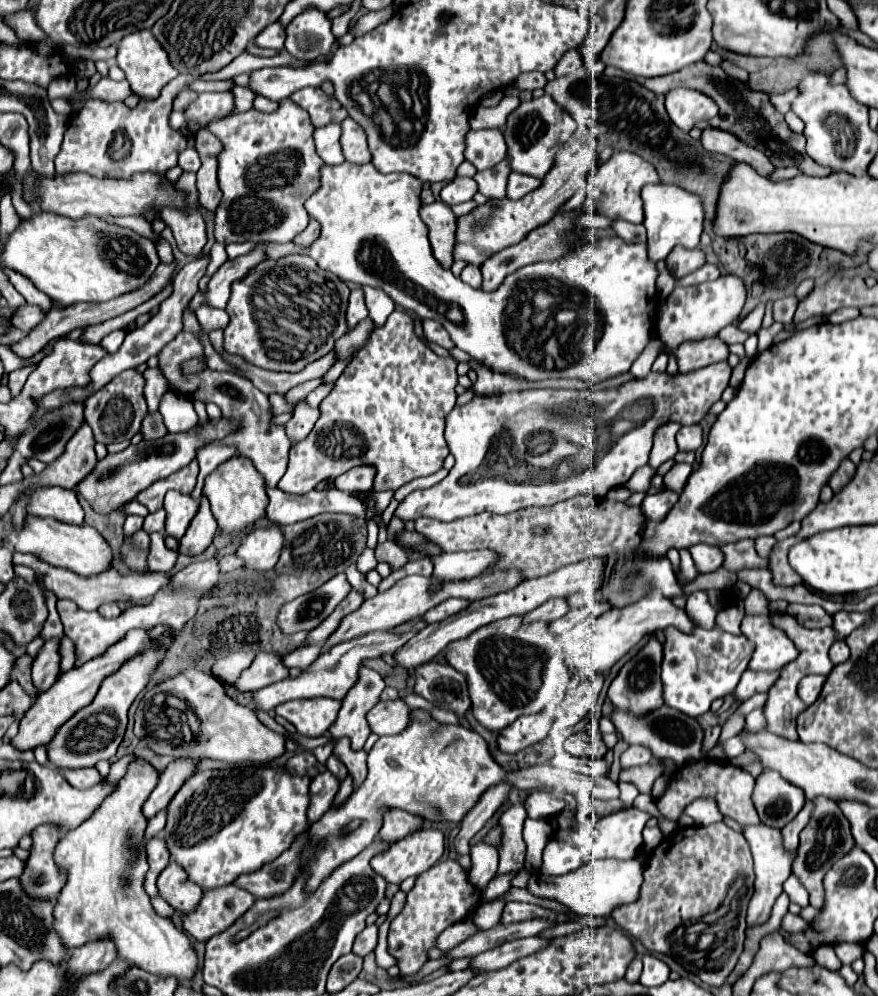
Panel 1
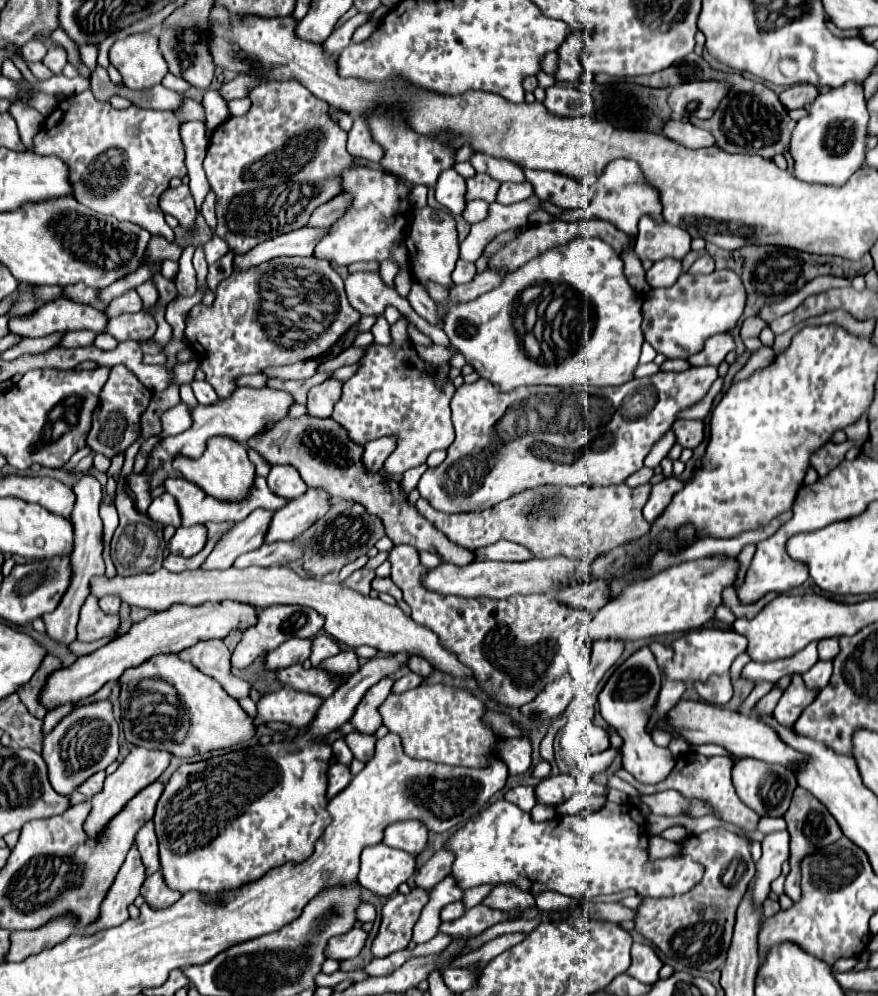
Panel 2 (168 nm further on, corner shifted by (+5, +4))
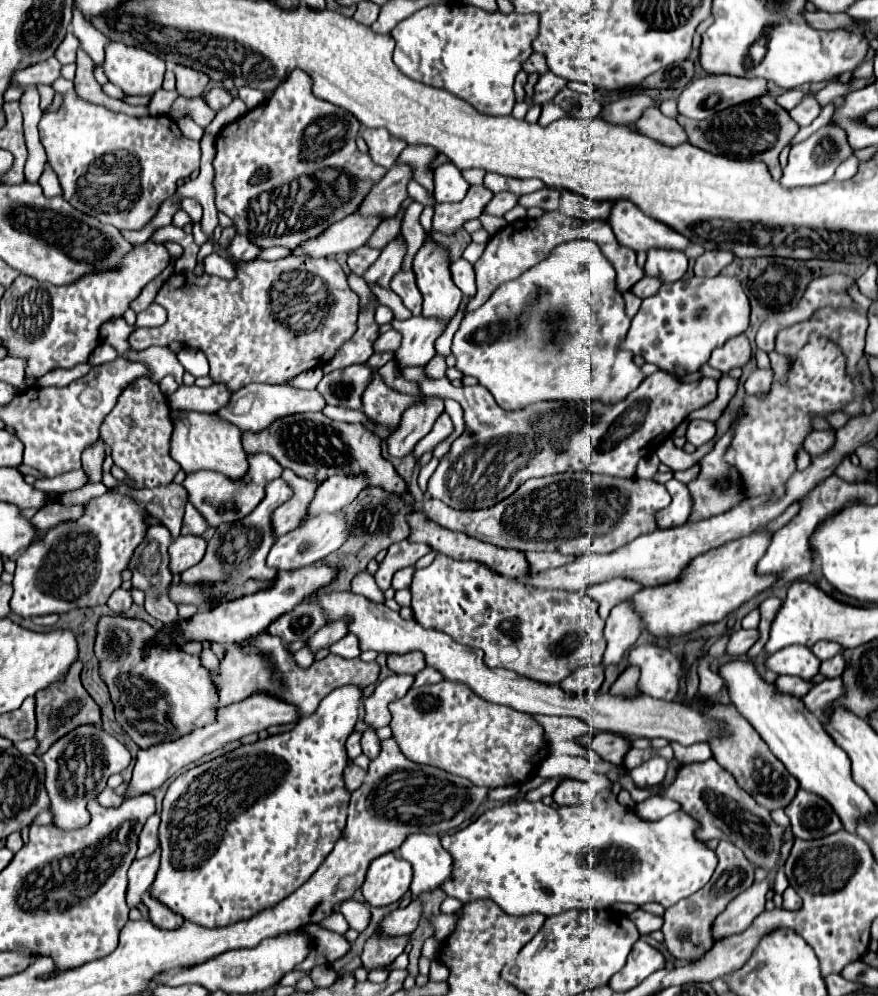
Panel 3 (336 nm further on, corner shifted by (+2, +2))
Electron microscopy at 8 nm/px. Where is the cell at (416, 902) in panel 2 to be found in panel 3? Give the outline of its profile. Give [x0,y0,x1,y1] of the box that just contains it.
[361,934,409,970]

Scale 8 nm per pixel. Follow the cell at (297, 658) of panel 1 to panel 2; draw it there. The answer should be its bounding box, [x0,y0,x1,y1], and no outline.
[310,636,340,666]

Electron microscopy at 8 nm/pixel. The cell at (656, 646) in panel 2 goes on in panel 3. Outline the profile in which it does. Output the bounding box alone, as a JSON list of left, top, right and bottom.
[627,644,681,700]

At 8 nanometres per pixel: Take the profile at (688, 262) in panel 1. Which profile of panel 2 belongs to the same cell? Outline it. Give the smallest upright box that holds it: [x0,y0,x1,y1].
[646,258,682,288]

